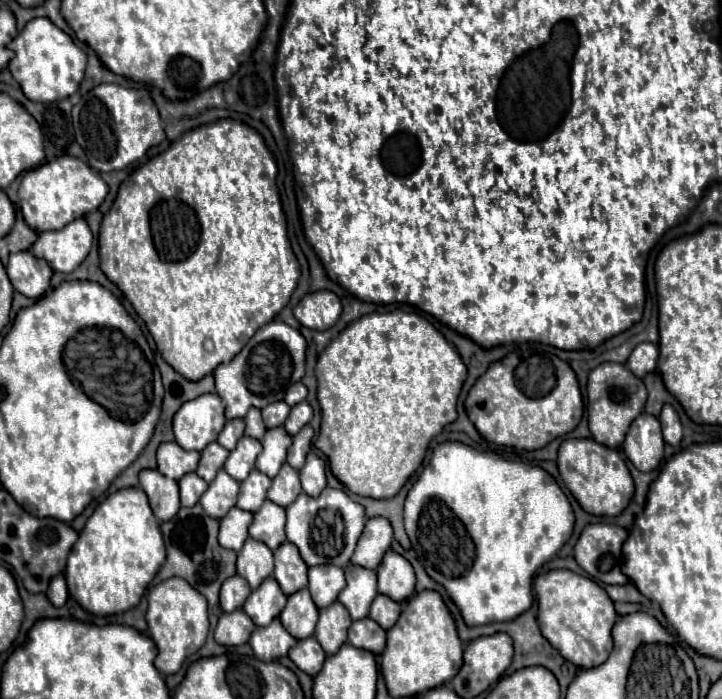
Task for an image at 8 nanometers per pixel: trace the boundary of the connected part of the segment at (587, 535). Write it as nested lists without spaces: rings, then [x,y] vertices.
[[[611,523],[587,525],[577,543],[577,563],[597,581],[611,585],[625,585],[629,579],[621,571],[621,545],[627,539],[627,529]]]

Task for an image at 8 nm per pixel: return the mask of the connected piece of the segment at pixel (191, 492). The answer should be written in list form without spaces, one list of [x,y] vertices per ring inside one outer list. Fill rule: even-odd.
[[[189,473],[185,477],[179,479],[179,493],[181,493],[181,505],[185,507],[193,507],[199,497],[203,495],[203,491],[207,489],[207,483],[197,475],[197,473]]]

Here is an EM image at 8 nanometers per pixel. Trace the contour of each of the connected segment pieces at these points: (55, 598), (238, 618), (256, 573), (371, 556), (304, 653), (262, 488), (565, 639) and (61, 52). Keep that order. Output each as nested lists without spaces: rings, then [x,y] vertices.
[[[55,575],[49,583],[49,589],[47,589],[47,597],[49,601],[55,605],[55,607],[61,607],[65,601],[67,601],[67,583],[65,583],[65,577],[63,575]]]
[[[237,609],[231,613],[223,613],[219,617],[213,635],[215,641],[221,645],[241,645],[249,639],[253,629],[255,623],[249,619],[249,615],[245,615],[243,609]]]
[[[247,537],[237,555],[237,573],[249,581],[251,589],[257,589],[273,573],[273,551],[265,543]]]
[[[367,519],[357,549],[353,553],[355,557],[351,557],[351,563],[367,569],[377,569],[385,551],[391,547],[391,541],[393,527],[389,527],[387,519]]]
[[[309,637],[309,639],[299,639],[293,651],[289,651],[289,657],[301,671],[315,677],[325,661],[325,651],[321,651],[321,645],[317,643],[315,637]]]
[[[253,469],[249,473],[249,477],[245,481],[241,481],[241,491],[239,491],[237,507],[255,513],[263,505],[269,485],[271,485],[271,479],[265,473]]]
[[[551,569],[535,577],[533,583],[539,611],[537,623],[543,637],[571,663],[579,667],[597,667],[601,665],[613,647],[611,627],[617,621],[613,601],[609,595],[589,577],[577,575],[569,569]]]
[[[31,19],[25,25],[25,29],[9,43],[9,49],[15,53],[9,61],[9,71],[31,101],[61,101],[77,91],[85,75],[85,51],[71,39],[71,35],[61,31],[51,19]]]

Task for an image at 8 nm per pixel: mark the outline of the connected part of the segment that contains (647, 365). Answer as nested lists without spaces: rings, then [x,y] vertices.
[[[639,343],[631,357],[627,359],[627,367],[629,371],[633,371],[633,375],[637,377],[645,377],[647,373],[657,369],[657,361],[659,358],[659,348],[655,343]]]

